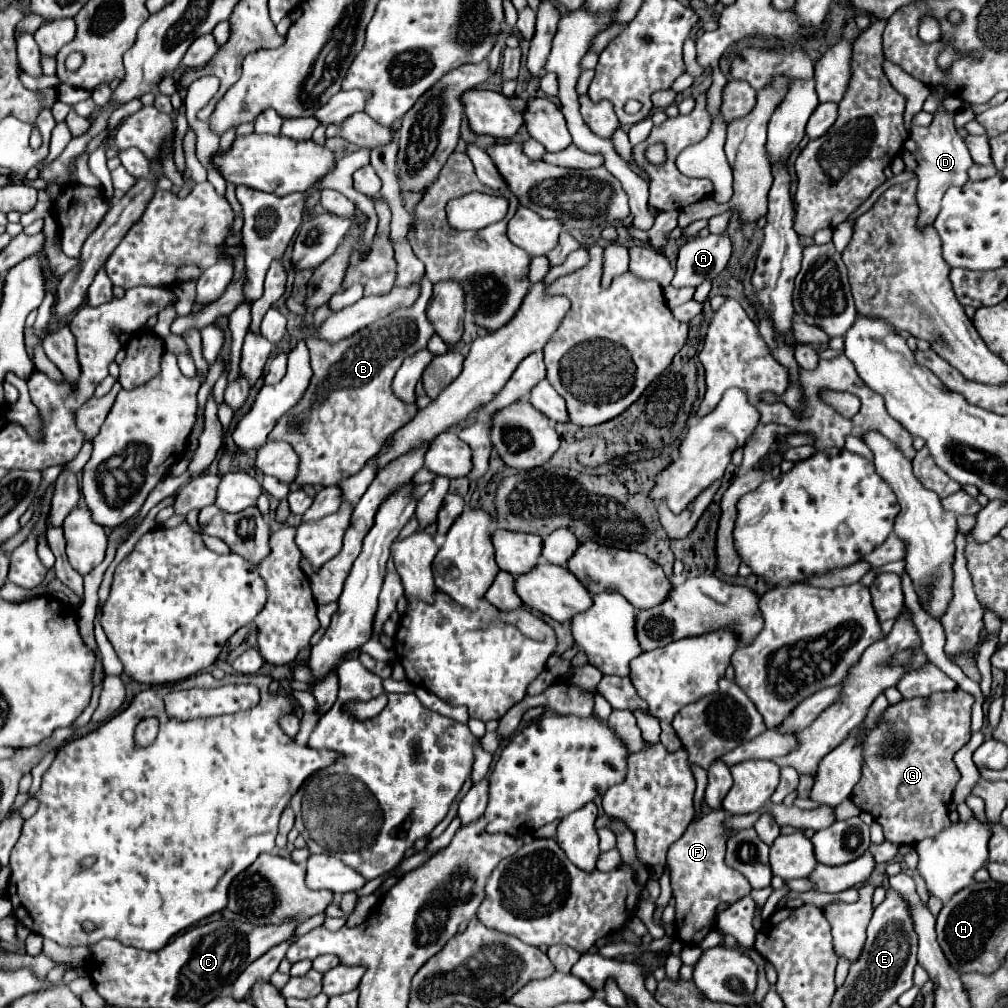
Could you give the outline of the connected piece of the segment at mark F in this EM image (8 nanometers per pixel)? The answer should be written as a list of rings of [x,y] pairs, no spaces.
[[[711,811],[699,819],[695,819],[683,837],[675,841],[669,851],[667,851],[667,865],[671,869],[671,887],[673,887],[673,897],[675,897],[675,907],[677,907],[677,939],[683,941],[685,945],[697,945],[715,925],[715,907],[721,901],[735,903],[741,897],[749,895],[751,885],[745,881],[741,873],[735,869],[729,869],[725,865],[725,841],[733,833],[725,833],[721,837],[721,821],[725,819],[725,813]]]

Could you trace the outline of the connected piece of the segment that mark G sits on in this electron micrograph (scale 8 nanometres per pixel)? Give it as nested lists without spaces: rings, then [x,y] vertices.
[[[961,689],[949,693],[933,693],[929,697],[901,699],[889,705],[881,721],[865,731],[863,735],[863,777],[851,793],[851,801],[873,815],[873,819],[883,827],[885,839],[897,845],[909,845],[923,841],[925,837],[935,837],[939,831],[951,825],[949,805],[953,789],[961,779],[961,773],[953,761],[953,755],[971,739],[971,705],[973,695]]]

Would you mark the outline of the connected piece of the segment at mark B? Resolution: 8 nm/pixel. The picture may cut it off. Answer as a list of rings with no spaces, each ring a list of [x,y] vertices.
[[[397,133],[387,145],[377,145],[371,151],[371,165],[379,179],[383,181],[381,195],[387,199],[393,213],[391,219],[391,239],[395,241],[395,259],[397,259],[397,287],[419,285],[419,299],[409,309],[397,309],[391,315],[375,321],[365,331],[339,341],[337,345],[325,345],[315,337],[307,339],[311,351],[311,369],[313,377],[299,399],[299,403],[289,409],[273,427],[267,439],[289,443],[295,453],[301,457],[301,469],[295,479],[297,485],[335,485],[337,481],[351,477],[363,469],[363,465],[375,457],[383,441],[413,419],[419,411],[417,405],[405,403],[395,397],[391,381],[401,367],[403,359],[413,355],[417,349],[427,347],[427,341],[433,337],[435,329],[427,317],[427,305],[433,295],[433,283],[425,277],[423,263],[413,257],[409,243],[405,239],[409,231],[409,213],[403,209],[399,181],[395,177],[395,157],[397,157]]]

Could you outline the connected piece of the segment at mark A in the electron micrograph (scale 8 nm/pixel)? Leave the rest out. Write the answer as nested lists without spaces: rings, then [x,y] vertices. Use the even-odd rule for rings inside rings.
[[[727,235],[693,237],[679,249],[679,259],[671,285],[697,287],[707,279],[715,279],[729,263],[729,257],[731,257],[731,241]]]

